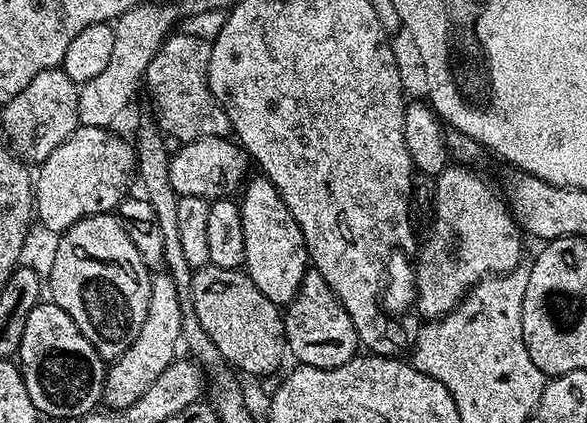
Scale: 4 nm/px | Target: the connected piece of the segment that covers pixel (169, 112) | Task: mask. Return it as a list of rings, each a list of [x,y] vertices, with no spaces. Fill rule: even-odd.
[[[174,32],[162,43],[148,64],[144,90],[150,93],[156,125],[163,135],[185,144],[201,138],[230,138],[230,121],[208,84],[210,42],[200,36]]]

